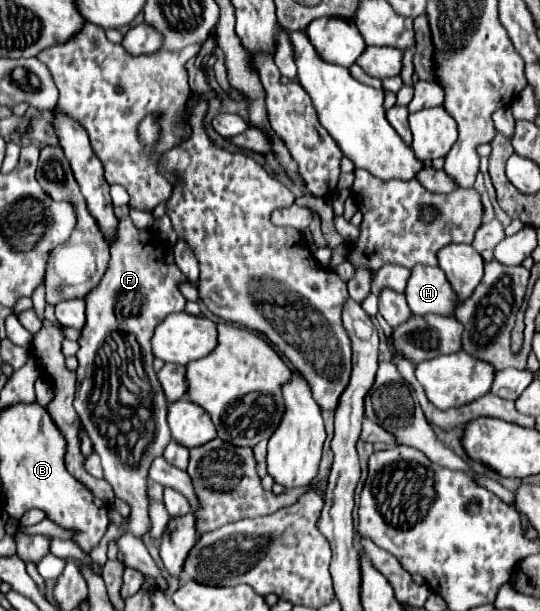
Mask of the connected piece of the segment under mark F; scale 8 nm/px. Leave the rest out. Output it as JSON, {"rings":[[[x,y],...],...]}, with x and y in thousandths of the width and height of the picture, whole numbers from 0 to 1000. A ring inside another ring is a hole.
{"rings":[[[239,354],[220,360],[220,370],[213,373],[209,393],[206,393],[206,426],[202,439],[191,448],[183,468],[161,481],[157,501],[161,501],[161,527],[150,540],[146,553],[146,602],[143,602],[143,642],[139,642],[139,671],[150,684],[150,694],[157,697],[157,707],[165,710],[176,740],[187,750],[194,786],[209,795],[209,805],[217,815],[231,818],[243,831],[239,851],[235,851],[235,871],[250,874],[254,881],[265,881],[280,867],[280,848],[276,848],[276,809],[272,809],[272,766],[280,756],[294,746],[302,746],[302,736],[309,723],[317,723],[313,697],[309,697],[309,655],[302,648],[302,638],[294,632],[294,622],[283,609],[283,579],[280,579],[280,550],[287,534],[306,524],[320,511],[343,507],[343,484],[331,475],[331,465],[346,462],[339,455],[339,445],[324,435],[324,429],[306,426],[306,399],[294,396],[294,390],[280,376],[257,376]],[[220,635],[231,635],[231,645],[246,645],[243,661],[220,661],[202,658],[217,655]]]}

